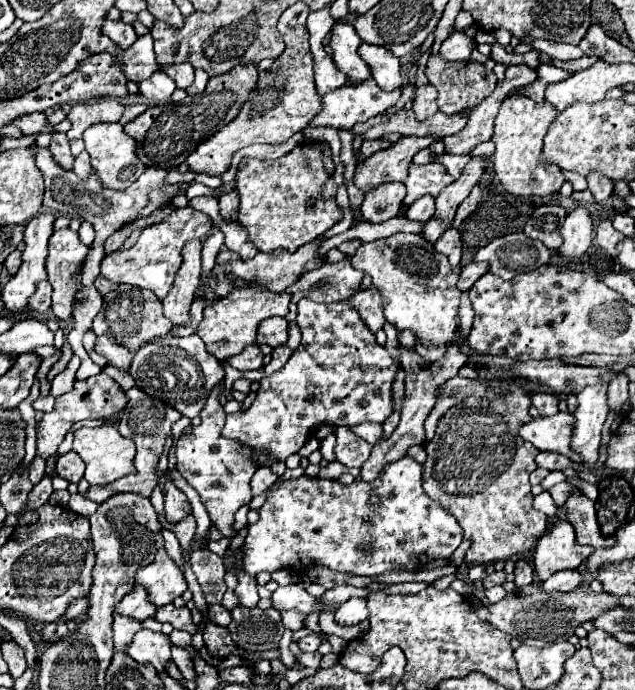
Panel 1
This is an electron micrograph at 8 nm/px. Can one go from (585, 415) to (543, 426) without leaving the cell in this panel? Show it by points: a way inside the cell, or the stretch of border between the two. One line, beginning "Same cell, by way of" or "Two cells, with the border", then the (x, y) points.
Two cells, with the border (574, 414), (576, 416), (576, 428), (572, 437), (572, 445), (583, 457), (586, 465)

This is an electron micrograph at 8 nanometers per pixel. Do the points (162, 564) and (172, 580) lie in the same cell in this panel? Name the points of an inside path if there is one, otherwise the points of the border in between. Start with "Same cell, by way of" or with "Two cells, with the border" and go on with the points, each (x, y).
Same cell, by way of (169, 572)

